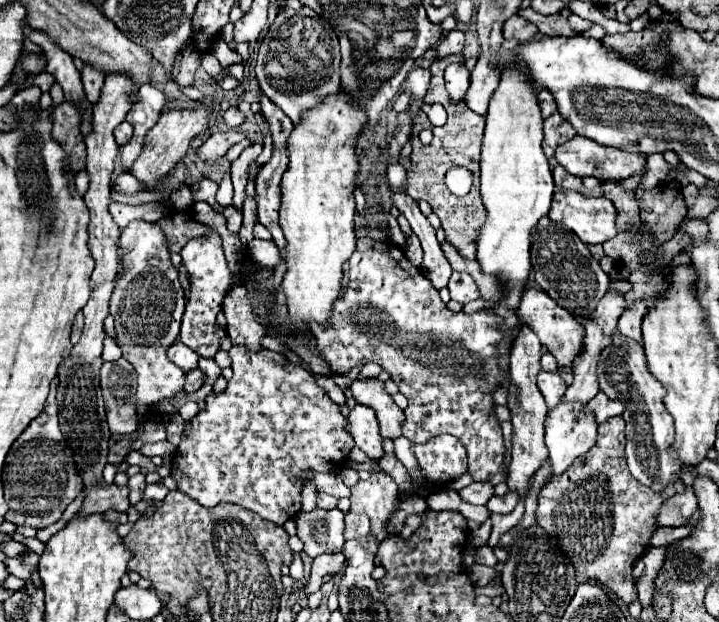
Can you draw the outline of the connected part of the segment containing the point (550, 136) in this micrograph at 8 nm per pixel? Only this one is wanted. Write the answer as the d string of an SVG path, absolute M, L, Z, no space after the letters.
M551 115L545 119L545 139L543 139L543 151L547 159L555 155L555 147L559 147L563 141L569 141L575 135L575 129L559 115Z

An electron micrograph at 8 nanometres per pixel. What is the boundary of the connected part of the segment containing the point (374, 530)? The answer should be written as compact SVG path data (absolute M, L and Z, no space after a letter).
M373 473L367 481L357 481L357 485L351 487L349 513L367 515L371 521L371 535L381 543L391 537L387 523L399 501L403 501L403 493L393 477L387 473Z

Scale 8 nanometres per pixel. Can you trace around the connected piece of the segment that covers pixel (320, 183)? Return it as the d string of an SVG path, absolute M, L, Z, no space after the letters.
M345 93L329 95L321 107L313 107L311 111L303 113L299 125L295 125L293 133L289 135L289 167L281 181L281 211L279 211L279 225L285 233L287 247L285 247L285 263L287 271L283 275L281 287L285 293L285 305L289 311L291 323L305 335L311 331L311 323L319 323L323 327L329 325L329 317L333 313L333 303L337 295L343 291L343 263L355 251L355 177L359 171L355 159L355 141L361 133L365 123L365 113L349 103Z

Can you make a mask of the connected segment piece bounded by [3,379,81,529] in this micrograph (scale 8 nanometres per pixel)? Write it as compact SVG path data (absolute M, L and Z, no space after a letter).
M57 379L51 381L51 391L41 415L37 415L29 427L19 435L13 447L7 453L5 469L3 469L3 487L5 501L9 503L9 511L5 515L7 521L15 525L29 525L35 529L43 529L55 523L65 507L81 493L81 477L73 467L71 449L67 447L59 421L57 421Z

